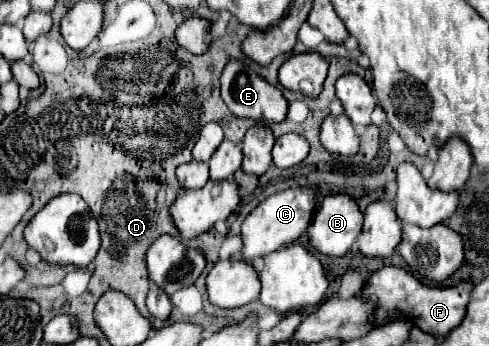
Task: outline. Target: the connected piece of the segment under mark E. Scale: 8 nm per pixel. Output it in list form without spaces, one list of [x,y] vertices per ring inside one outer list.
[[[231,59],[227,63],[227,67],[223,69],[221,97],[233,115],[245,117],[245,119],[255,119],[255,121],[283,121],[287,115],[287,107],[289,107],[287,99],[275,85],[267,83],[263,77],[259,77],[251,67],[247,67],[239,59]]]

